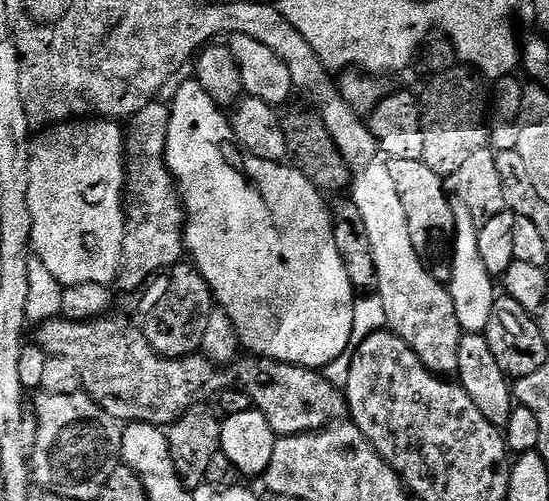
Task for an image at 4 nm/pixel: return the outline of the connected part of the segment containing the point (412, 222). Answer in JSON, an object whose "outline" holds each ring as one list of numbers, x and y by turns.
{"outline":[[389,157,391,179,395,183,395,191,399,191,399,200,407,211,407,228,411,231,411,243,415,243,415,251,421,256,425,268,436,281,447,283,453,275,453,240,455,231,455,215,453,201,445,194,442,174,436,173,427,163,420,159,406,157]]}

